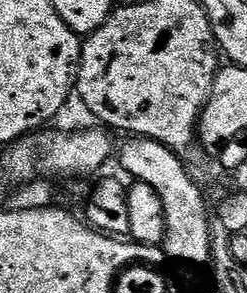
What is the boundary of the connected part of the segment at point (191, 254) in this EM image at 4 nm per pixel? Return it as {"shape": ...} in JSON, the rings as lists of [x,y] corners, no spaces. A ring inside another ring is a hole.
{"shape":[[[128,136],[123,146],[118,146],[117,161],[123,164],[123,169],[135,179],[148,181],[161,195],[161,207],[165,207],[165,235],[162,248],[168,256],[179,261],[197,264],[202,258],[211,255],[211,223],[207,217],[207,201],[203,198],[200,182],[193,180],[183,158],[179,157],[159,141],[148,137]]]}

